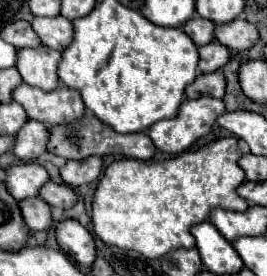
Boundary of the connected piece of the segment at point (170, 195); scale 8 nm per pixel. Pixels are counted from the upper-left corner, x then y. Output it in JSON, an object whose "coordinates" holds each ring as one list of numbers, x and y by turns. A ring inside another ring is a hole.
{"coordinates":[[223,137,203,147,183,151,167,161,113,161,105,169,93,195,91,221,95,235,107,245,133,249,149,259,159,259,171,249,195,247,189,229,205,221,213,207,231,211,249,207,235,191,245,181,245,173,237,165,241,155,237,139]]}

